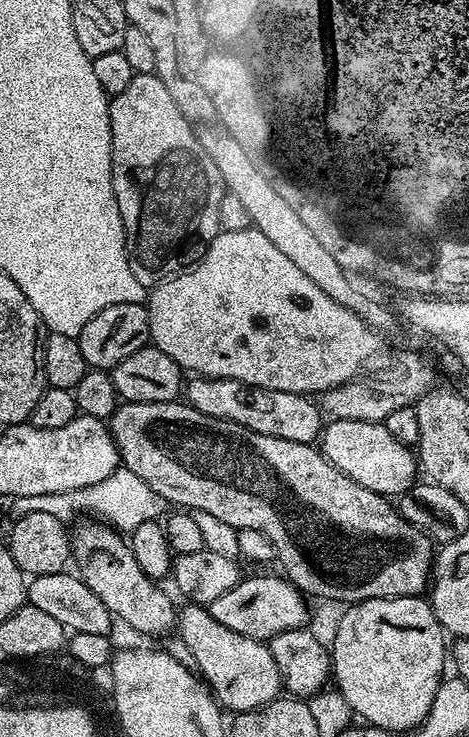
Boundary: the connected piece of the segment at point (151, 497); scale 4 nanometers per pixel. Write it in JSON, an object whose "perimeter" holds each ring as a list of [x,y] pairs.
{"perimeter":[[[123,466],[116,468],[114,474],[110,474],[110,478],[102,478],[102,482],[94,482],[94,486],[58,494],[18,496],[11,501],[11,504],[13,517],[26,514],[51,514],[63,524],[71,525],[77,518],[87,514],[101,522],[107,522],[124,534],[132,533],[138,526],[142,526],[142,522],[157,519],[161,515],[159,512],[166,508],[166,502],[161,496],[154,494],[154,490],[150,490],[150,486],[146,486],[146,482],[138,478],[138,474]]]}

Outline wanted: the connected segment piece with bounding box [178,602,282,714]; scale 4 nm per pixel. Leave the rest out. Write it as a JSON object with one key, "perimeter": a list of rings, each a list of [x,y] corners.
{"perimeter":[[[185,603],[178,612],[178,635],[186,646],[190,646],[194,654],[194,665],[204,682],[212,689],[212,695],[221,709],[232,711],[232,714],[249,712],[255,708],[266,706],[277,699],[282,692],[282,683],[278,672],[278,665],[274,662],[274,654],[270,654],[267,643],[254,638],[246,638],[246,634],[234,634],[222,622],[216,622],[209,614],[207,607],[202,604]]]}

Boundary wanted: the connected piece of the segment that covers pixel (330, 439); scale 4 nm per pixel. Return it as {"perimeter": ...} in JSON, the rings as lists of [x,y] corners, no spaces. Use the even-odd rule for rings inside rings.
{"perimeter":[[[333,419],[322,433],[322,451],[333,466],[354,478],[358,486],[366,486],[366,490],[374,490],[385,498],[391,497],[391,492],[399,498],[418,480],[417,453],[409,445],[398,442],[383,422]]]}

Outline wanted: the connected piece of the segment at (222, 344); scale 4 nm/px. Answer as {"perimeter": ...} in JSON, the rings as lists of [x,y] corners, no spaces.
{"perimeter":[[[253,227],[237,232],[219,232],[212,239],[212,243],[204,249],[202,259],[197,260],[187,270],[151,289],[146,300],[146,307],[150,318],[151,343],[158,350],[162,350],[162,354],[170,354],[170,358],[174,358],[174,362],[178,362],[181,370],[188,371],[189,368],[197,377],[209,376],[223,380],[237,380],[243,384],[258,386],[266,390],[286,390],[294,394],[323,394],[348,380],[356,379],[361,375],[363,368],[360,367],[376,352],[378,333],[370,326],[366,326],[366,322],[362,322],[362,318],[358,318],[358,314],[354,314],[346,306],[340,306],[338,302],[334,302],[334,298],[330,298],[325,291],[318,290],[318,286],[314,286],[314,282],[310,282],[310,278],[306,278],[306,274],[302,274],[302,270],[298,270],[298,266],[294,266],[294,262],[290,262],[290,258],[285,258],[272,245],[270,238],[266,238],[266,234],[262,234]]]}

